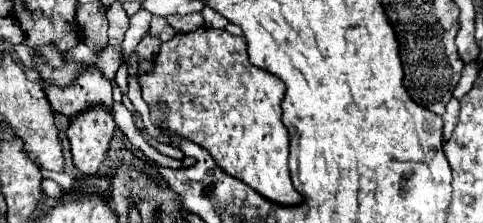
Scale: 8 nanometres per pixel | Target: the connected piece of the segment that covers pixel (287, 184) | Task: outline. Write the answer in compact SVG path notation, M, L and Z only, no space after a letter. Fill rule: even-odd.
M202 26L188 34L176 34L170 42L162 44L160 54L154 60L154 72L150 72L150 76L148 74L140 76L138 82L142 88L142 98L150 108L152 122L206 148L226 174L242 180L266 200L286 206L296 206L304 200L302 194L296 192L290 180L290 170L288 170L290 140L288 140L288 130L280 120L282 116L280 104L286 86L274 74L250 64L244 38L208 26ZM160 104L164 104L166 108L162 110Z

